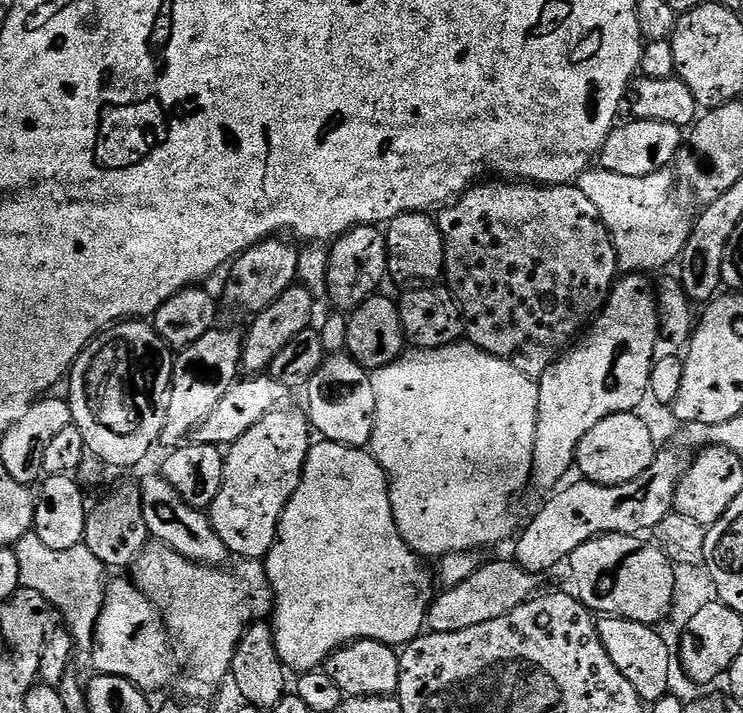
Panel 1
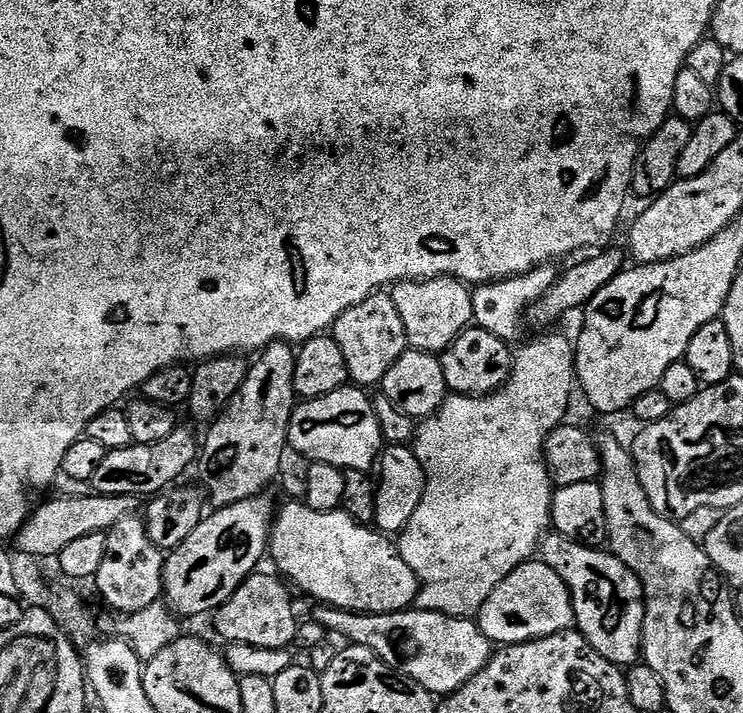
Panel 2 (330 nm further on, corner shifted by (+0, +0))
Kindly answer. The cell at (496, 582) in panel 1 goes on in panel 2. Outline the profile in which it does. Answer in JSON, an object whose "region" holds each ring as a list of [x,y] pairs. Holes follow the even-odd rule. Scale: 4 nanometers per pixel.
{"region":[[[533,558],[520,564],[486,598],[478,613],[478,623],[482,634],[496,646],[525,644],[528,640],[553,636],[573,627],[572,596],[566,582],[550,566]]]}

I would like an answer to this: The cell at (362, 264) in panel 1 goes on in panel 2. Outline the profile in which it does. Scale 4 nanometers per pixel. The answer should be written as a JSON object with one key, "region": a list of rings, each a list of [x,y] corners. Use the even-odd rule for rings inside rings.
{"region":[[[384,290],[373,292],[366,302],[338,317],[330,329],[330,335],[338,342],[338,347],[342,349],[342,354],[346,358],[349,381],[365,390],[372,390],[375,384],[376,387],[383,385],[386,370],[390,370],[390,366],[394,366],[394,362],[398,362],[398,358],[402,358],[402,354],[410,348],[408,331],[402,322],[402,314],[398,314],[398,306],[394,306],[391,295]]]}

